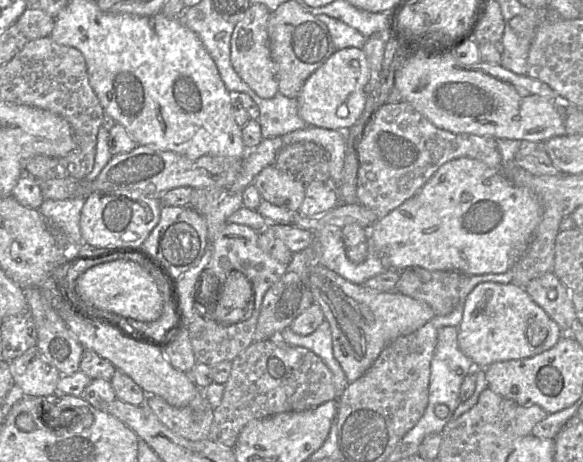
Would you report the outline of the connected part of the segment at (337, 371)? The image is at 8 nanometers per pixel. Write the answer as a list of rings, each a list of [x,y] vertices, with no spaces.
[[[323,321],[313,333],[307,336],[298,335],[289,327],[281,333],[285,342],[291,347],[306,348],[323,360],[333,374],[336,387],[336,400],[338,400],[348,386],[349,381],[333,355],[332,333],[328,321]]]

